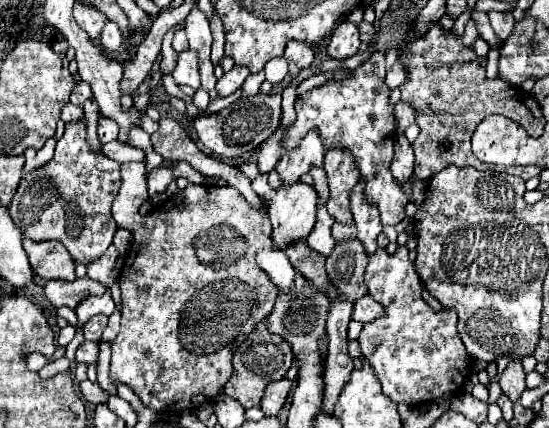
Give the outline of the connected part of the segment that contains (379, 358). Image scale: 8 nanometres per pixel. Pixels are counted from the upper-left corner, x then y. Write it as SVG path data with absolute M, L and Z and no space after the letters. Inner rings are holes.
M399 246L395 254L389 254L385 248L377 248L369 258L365 282L369 294L387 310L383 318L367 322L359 336L361 352L375 368L383 394L397 404L405 402L409 406L417 406L437 400L443 394L457 392L467 378L469 360L457 332L457 314L451 308L435 312L421 298L421 282L413 262L409 260L407 246Z

